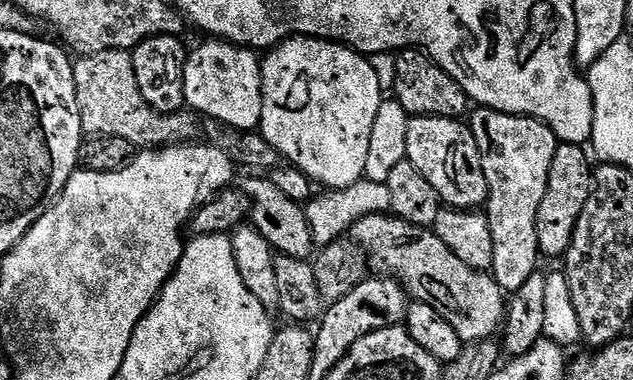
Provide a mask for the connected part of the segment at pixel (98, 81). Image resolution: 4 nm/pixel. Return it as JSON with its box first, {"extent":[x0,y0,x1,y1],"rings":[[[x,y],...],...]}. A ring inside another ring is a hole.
{"extent":[74,50,199,150],"rings":[[[127,50],[100,51],[74,61],[76,79],[76,103],[80,107],[83,134],[91,137],[115,137],[128,139],[139,150],[160,149],[177,145],[189,133],[198,129],[199,114],[158,113],[140,95],[140,83],[136,83],[134,58]]]}

